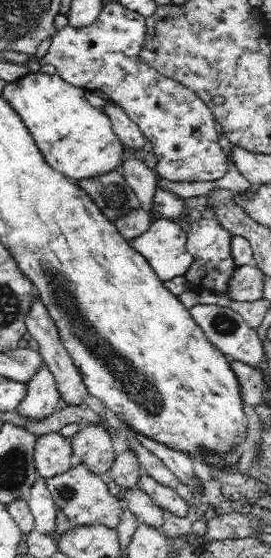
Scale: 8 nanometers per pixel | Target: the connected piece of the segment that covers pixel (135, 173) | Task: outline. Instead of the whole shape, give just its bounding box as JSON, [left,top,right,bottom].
[117,156,157,216]

